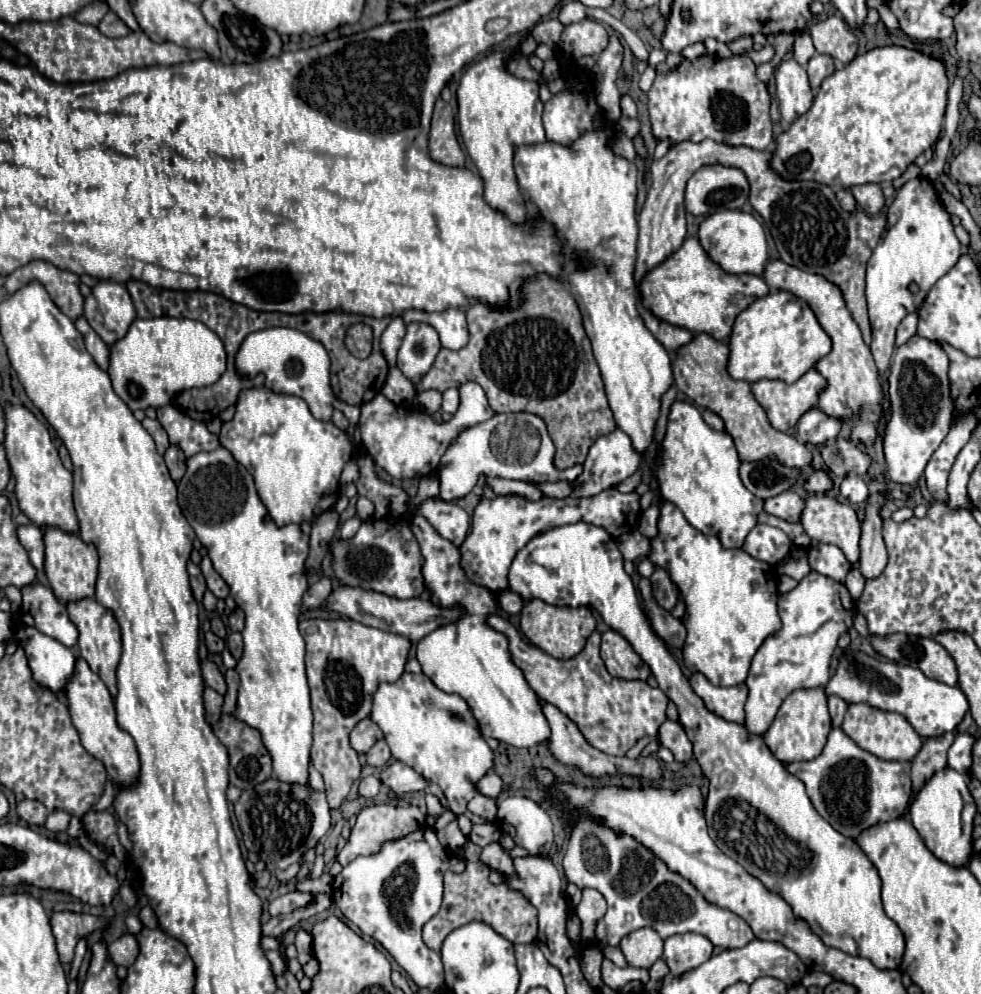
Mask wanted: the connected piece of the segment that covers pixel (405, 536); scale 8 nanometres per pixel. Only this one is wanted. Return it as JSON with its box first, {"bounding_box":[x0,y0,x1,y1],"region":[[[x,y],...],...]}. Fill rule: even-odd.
{"bounding_box":[333,521,425,599],"region":[[[363,521],[353,539],[341,539],[333,545],[333,569],[341,583],[373,589],[397,599],[419,597],[425,591],[421,563],[423,559],[417,539],[411,533],[411,527],[403,521]]]}

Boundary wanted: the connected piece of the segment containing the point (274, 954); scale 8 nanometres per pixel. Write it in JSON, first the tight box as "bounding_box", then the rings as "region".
{"bounding_box":[267,951,287,975],"region":[[[267,951],[267,959],[271,961],[275,975],[283,975],[287,971],[287,959],[279,951]]]}

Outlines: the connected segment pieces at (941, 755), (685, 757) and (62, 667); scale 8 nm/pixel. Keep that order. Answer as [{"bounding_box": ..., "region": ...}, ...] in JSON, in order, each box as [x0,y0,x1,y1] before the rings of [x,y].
[{"bounding_box":[911,735,955,801],"region":[[[941,735],[941,737],[929,737],[925,739],[921,751],[911,761],[911,781],[913,781],[913,793],[911,801],[919,793],[919,789],[927,783],[931,775],[947,767],[947,749],[951,747],[955,735]]]},{"bounding_box":[659,719,693,763],"region":[[[667,719],[661,725],[659,741],[663,747],[667,747],[675,755],[675,761],[679,761],[679,763],[687,763],[693,757],[693,745],[677,721]]]},{"bounding_box":[13,627,75,691],"region":[[[19,627],[13,631],[13,641],[25,649],[33,679],[51,691],[63,691],[75,669],[75,655],[69,647],[57,643],[53,637],[41,635],[35,627]]]}]

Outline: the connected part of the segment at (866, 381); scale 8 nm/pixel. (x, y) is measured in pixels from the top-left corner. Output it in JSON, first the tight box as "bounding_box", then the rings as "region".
{"bounding_box":[763,259,881,445],"region":[[[769,259],[769,263],[765,265],[765,271],[763,271],[763,279],[765,279],[765,283],[769,283],[771,289],[789,291],[789,293],[797,295],[799,299],[803,299],[805,303],[809,303],[819,325],[823,327],[823,331],[833,341],[831,351],[825,357],[821,357],[813,367],[827,381],[827,385],[821,389],[817,405],[827,415],[833,415],[837,419],[843,419],[843,421],[855,419],[855,427],[851,429],[851,441],[871,445],[873,439],[875,439],[875,433],[877,433],[875,421],[879,419],[881,383],[879,383],[879,375],[877,375],[873,355],[871,355],[869,347],[865,345],[861,331],[859,331],[857,323],[853,321],[847,305],[845,305],[841,289],[835,283],[827,281],[823,275],[801,271],[797,267],[783,263],[781,259]]]}

